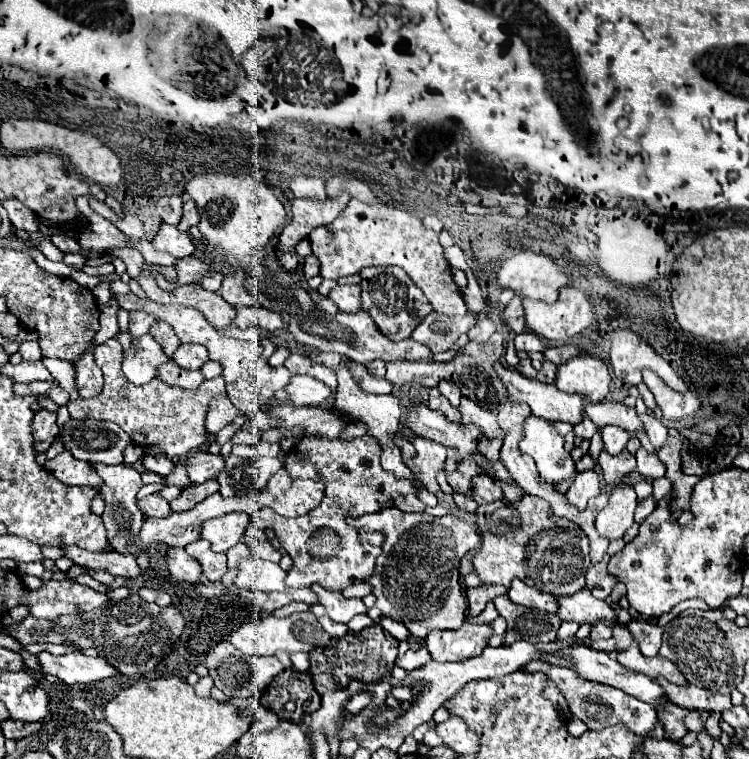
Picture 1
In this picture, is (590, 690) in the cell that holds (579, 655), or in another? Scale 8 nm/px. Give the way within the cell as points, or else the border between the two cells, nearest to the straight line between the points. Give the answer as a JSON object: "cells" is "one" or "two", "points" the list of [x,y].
{"cells":"two","points":[[569,666],[582,679],[611,685],[657,708]]}

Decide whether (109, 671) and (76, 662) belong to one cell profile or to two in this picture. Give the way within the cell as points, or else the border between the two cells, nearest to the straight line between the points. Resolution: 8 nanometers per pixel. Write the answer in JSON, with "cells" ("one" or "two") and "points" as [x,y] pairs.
{"cells":"one","points":[[93,666]]}

